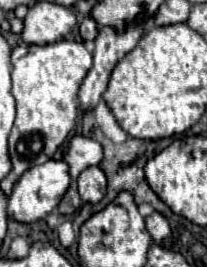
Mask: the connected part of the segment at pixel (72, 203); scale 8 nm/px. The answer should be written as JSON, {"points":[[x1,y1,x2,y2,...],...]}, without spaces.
{"points":[[73,181,71,187,69,187,69,191,65,193,65,197,61,199,57,211,63,213,63,215,73,215,73,213,81,207,81,203,83,203,83,201,81,201,81,197,79,197,79,193,77,193,77,183]]}

